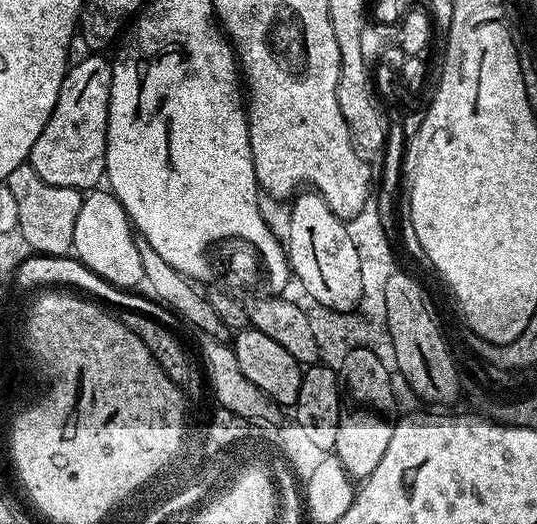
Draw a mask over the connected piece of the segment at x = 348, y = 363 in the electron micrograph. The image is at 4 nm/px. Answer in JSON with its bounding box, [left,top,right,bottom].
[333,347,397,482]

